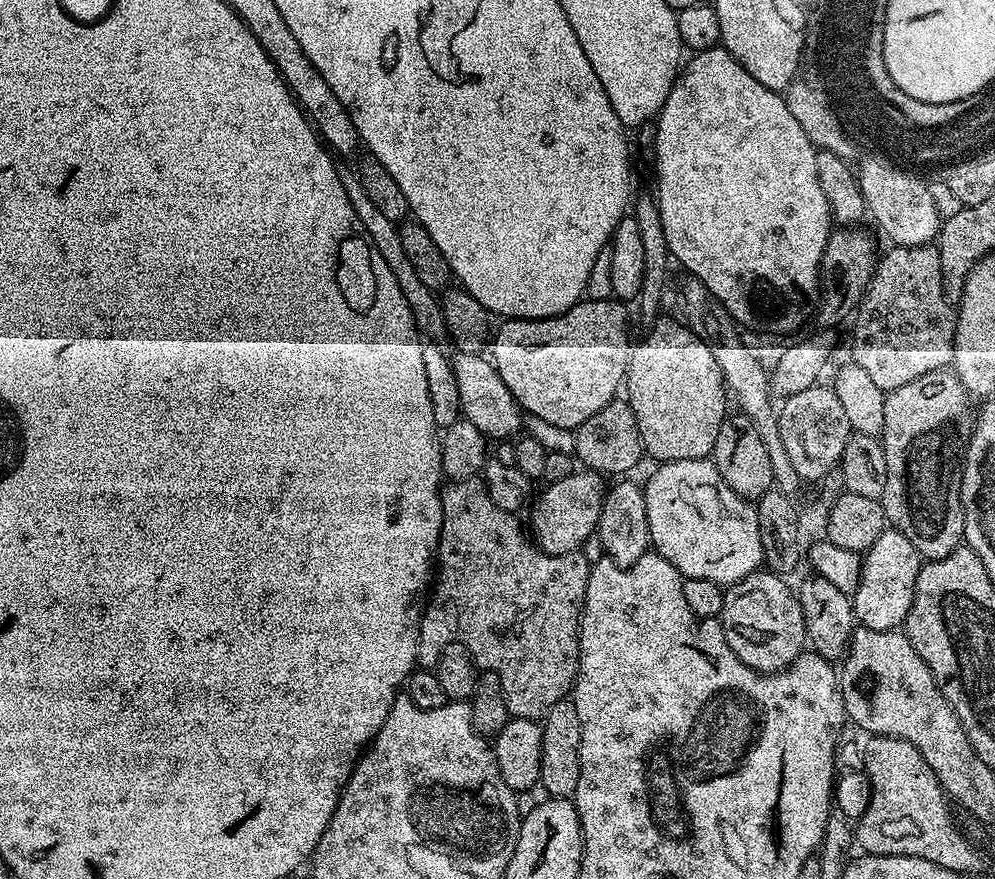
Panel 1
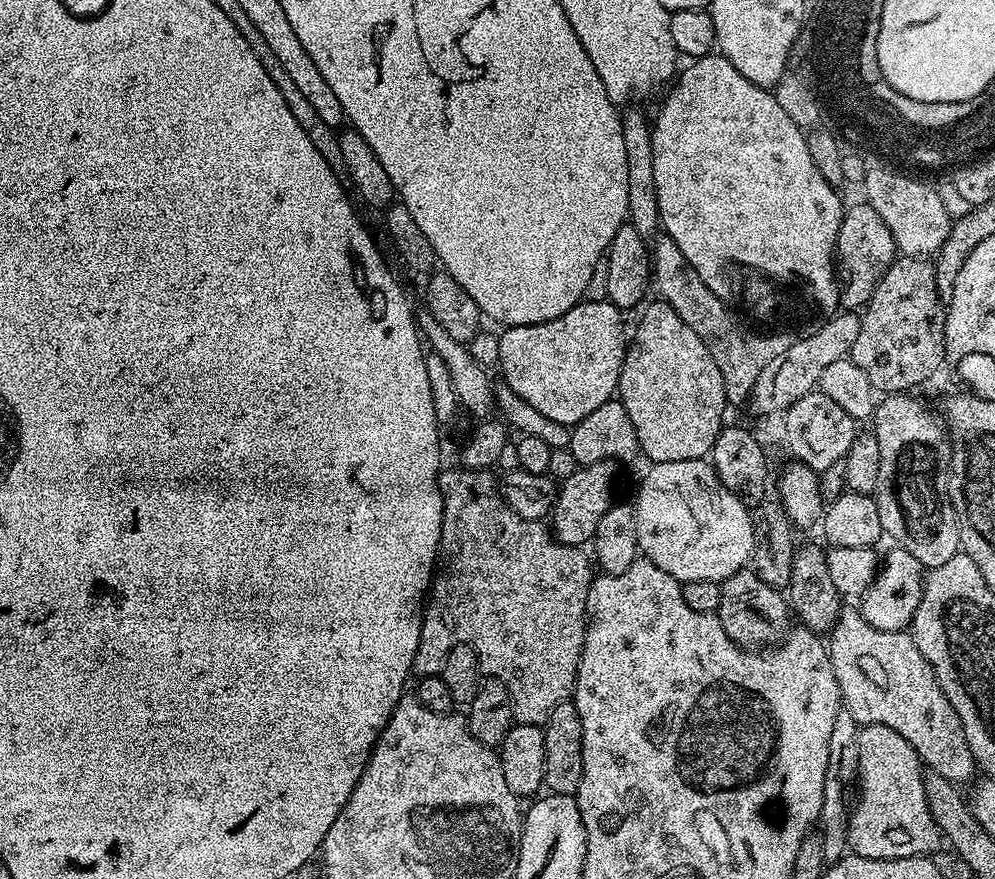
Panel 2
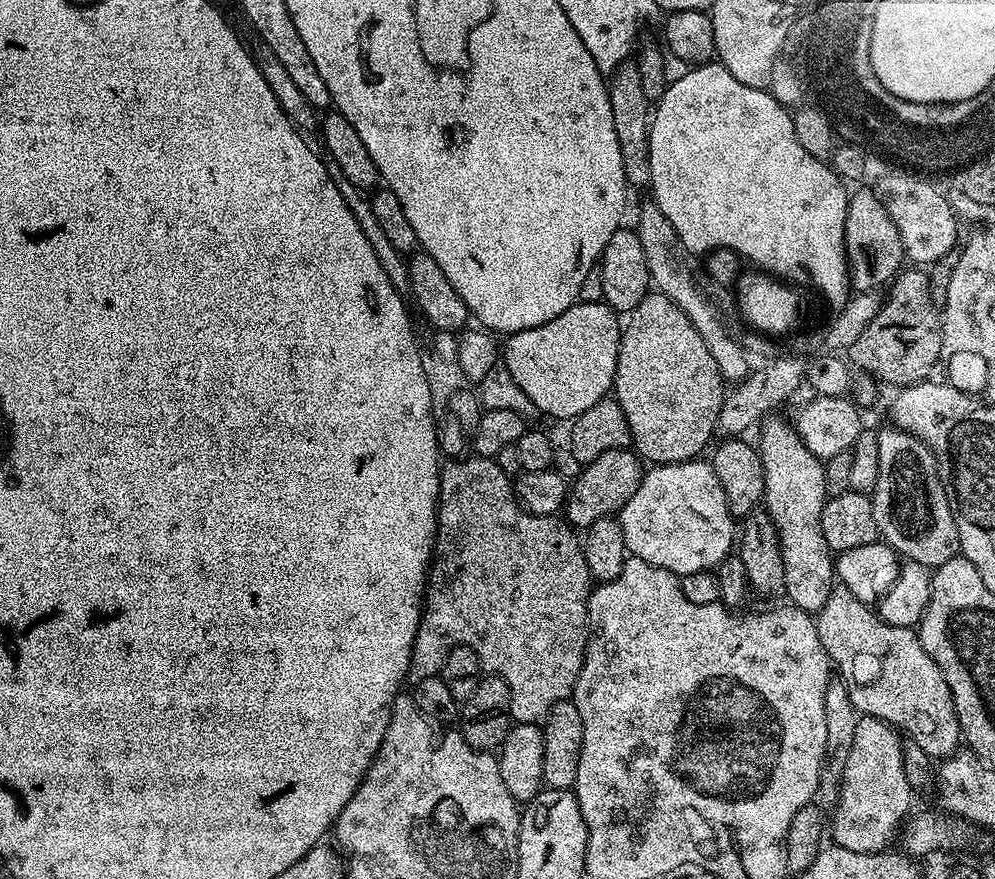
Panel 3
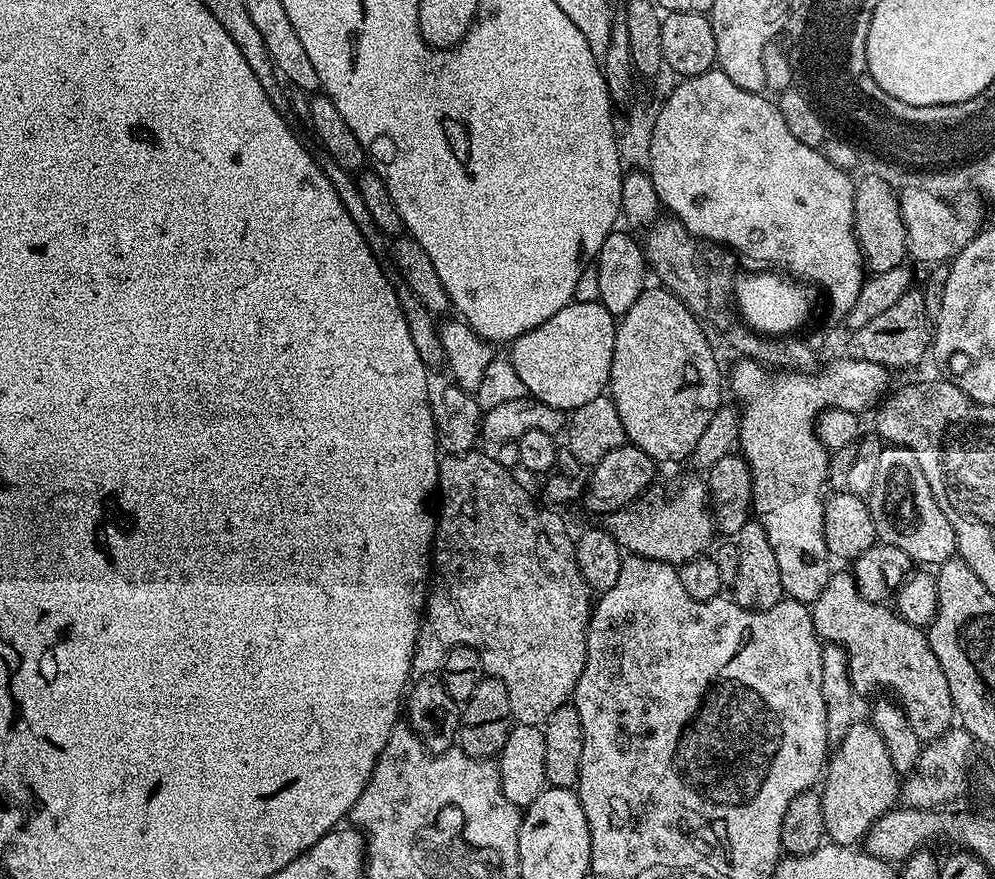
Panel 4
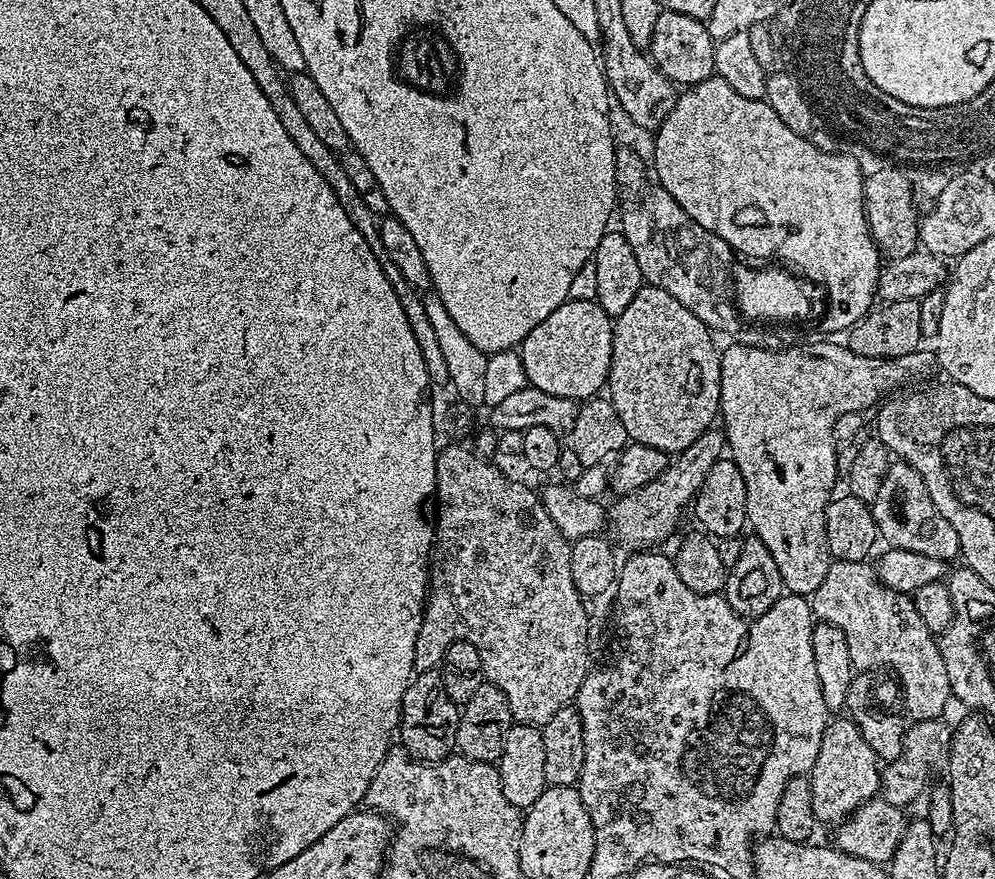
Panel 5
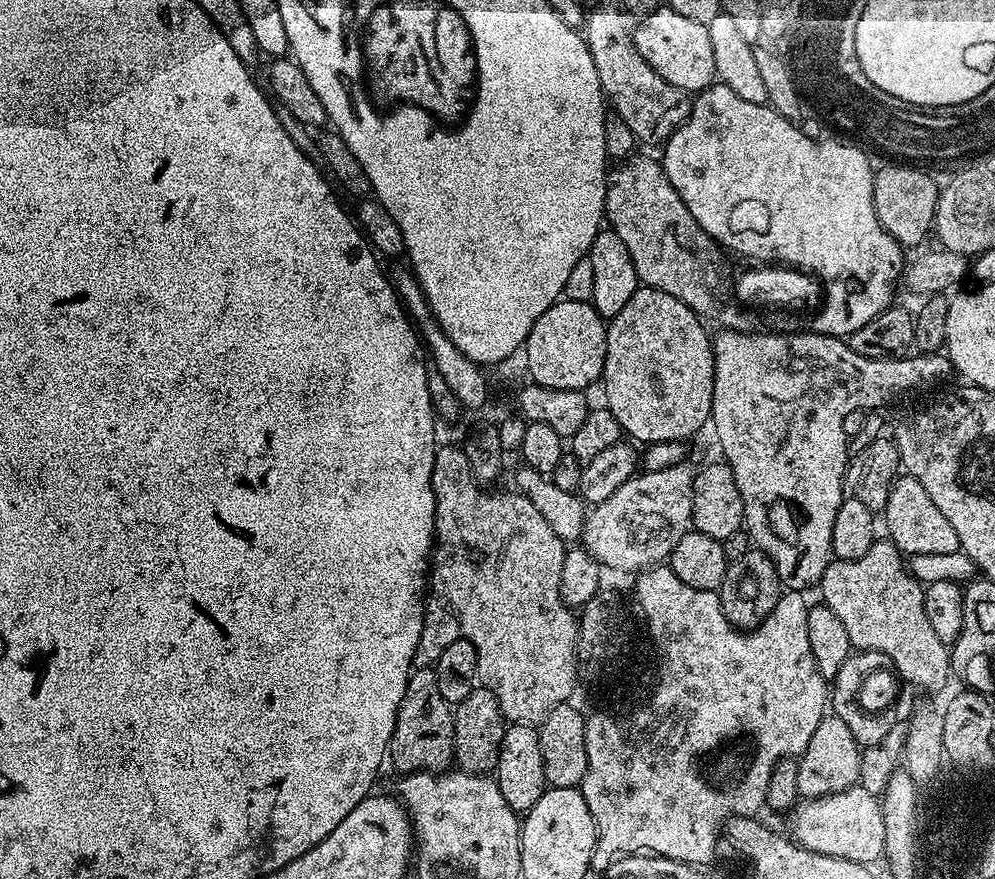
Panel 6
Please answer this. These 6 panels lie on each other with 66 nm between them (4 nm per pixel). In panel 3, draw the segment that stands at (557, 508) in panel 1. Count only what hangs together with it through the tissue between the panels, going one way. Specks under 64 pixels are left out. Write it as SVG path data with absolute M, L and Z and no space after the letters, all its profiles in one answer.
M628 448L606 450L606 454L598 454L598 458L581 467L578 479L571 481L567 500L562 509L567 523L573 529L587 530L599 519L619 513L620 508L629 502L631 496L638 490L645 471L641 457Z

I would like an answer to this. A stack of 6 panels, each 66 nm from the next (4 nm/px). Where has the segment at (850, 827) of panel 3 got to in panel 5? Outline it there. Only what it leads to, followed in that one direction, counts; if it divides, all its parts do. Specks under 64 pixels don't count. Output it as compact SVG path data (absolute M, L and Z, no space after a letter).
M851 718L833 719L824 731L818 758L810 773L812 785L812 809L821 825L839 825L848 819L857 808L873 799L881 791L881 761L870 750L866 738Z

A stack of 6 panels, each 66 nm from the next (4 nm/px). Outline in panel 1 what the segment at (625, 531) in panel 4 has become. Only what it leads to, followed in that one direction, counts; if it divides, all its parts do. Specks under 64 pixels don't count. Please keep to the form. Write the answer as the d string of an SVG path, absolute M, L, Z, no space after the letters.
M704 457L702 459L678 459L663 461L649 478L647 484L644 484L643 494L645 500L645 513L647 514L647 526L649 527L649 534L651 539L651 547L659 553L660 556L666 558L668 562L675 569L678 569L681 577L688 579L692 578L706 578L707 581L714 581L715 584L727 586L736 584L746 574L757 571L764 561L764 550L762 542L760 542L760 532L758 526L758 518L756 514L755 505L751 501L742 499L734 493L730 486L726 485L725 479L722 478L718 472L718 468L710 458Z

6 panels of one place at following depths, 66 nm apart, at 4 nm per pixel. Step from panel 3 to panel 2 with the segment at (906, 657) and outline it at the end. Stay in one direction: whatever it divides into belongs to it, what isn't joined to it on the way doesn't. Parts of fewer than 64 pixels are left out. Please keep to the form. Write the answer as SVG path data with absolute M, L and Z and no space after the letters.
M845 607L827 633L826 643L834 678L840 687L840 699L846 711L856 719L856 723L860 726L890 726L890 730L898 730L898 734L902 734L902 738L906 738L906 742L910 742L912 749L918 753L923 767L942 774L942 778L946 778L951 784L967 785L977 775L976 759L972 757L972 751L966 742L962 722L958 714L954 714L954 706L950 706L946 694L938 686L930 662L922 658L922 650L918 650L907 631L874 630L874 626L870 626L870 622L862 618L859 610Z

